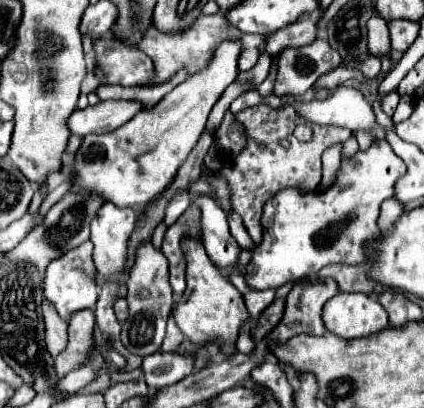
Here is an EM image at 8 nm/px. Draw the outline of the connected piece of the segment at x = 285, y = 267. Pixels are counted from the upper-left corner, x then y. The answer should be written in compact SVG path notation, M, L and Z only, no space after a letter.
M373 141L369 149L343 159L335 181L323 191L301 191L287 187L269 199L263 207L263 241L253 243L241 217L229 215L231 235L241 249L251 251L245 281L251 289L277 289L289 281L317 279L319 269L335 263L361 265L369 261L365 243L381 239L377 229L379 205L395 197L395 183L405 175L405 163L393 153L387 141Z

